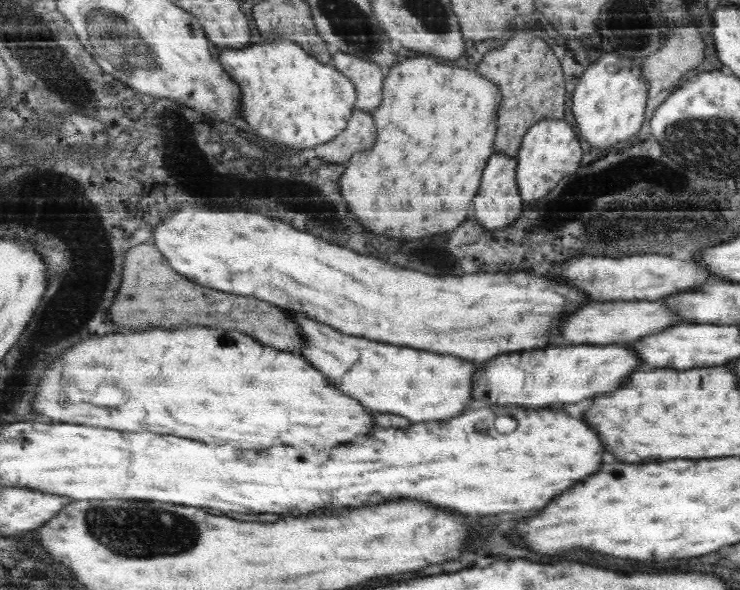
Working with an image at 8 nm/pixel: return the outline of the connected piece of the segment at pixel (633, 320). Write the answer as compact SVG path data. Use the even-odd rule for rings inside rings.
M663 299L653 301L597 301L598 304L582 306L576 314L568 316L568 322L564 320L564 340L570 344L628 344L640 340L642 336L666 330L678 322L685 322L679 317Z

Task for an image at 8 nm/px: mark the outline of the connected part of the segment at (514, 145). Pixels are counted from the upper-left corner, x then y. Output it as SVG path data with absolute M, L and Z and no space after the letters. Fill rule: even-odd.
M528 32L516 34L514 40L508 40L502 48L496 48L484 56L478 64L478 72L482 76L490 76L502 92L506 92L506 100L502 100L502 112L498 112L498 152L506 156L516 157L521 148L521 142L526 131L539 120L564 118L564 76L560 70L560 62L552 54L550 46Z

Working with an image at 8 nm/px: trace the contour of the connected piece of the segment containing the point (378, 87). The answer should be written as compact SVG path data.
M335 49L333 60L333 67L348 76L354 83L357 95L355 110L362 110L373 115L380 107L382 84L385 84L382 82L384 71L378 68L380 64L339 52L337 49Z

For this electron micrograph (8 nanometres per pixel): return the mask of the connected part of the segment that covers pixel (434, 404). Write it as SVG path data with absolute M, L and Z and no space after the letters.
M289 309L285 311L298 323L298 328L303 334L303 347L298 353L310 361L314 368L319 369L334 388L349 393L356 400L360 400L360 404L366 404L374 411L404 416L412 422L426 422L453 419L460 412L464 412L468 404L472 404L472 376L475 376L476 380L477 374L474 362L464 362L461 357L454 358L450 354L350 336L349 333L334 329L332 325L312 320L301 312Z

